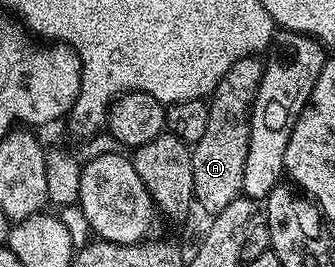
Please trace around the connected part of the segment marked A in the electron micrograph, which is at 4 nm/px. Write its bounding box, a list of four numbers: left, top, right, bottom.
[192,56,263,216]

